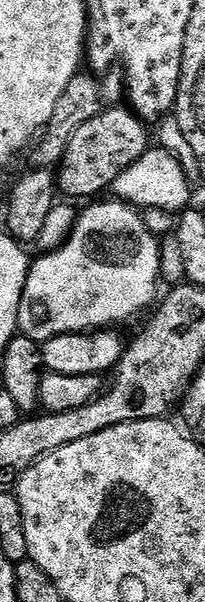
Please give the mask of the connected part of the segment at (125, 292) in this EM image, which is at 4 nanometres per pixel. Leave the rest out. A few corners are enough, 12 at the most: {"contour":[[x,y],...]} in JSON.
{"contour":[[90,202],[30,262],[20,334],[117,329],[158,298],[158,236]]}

